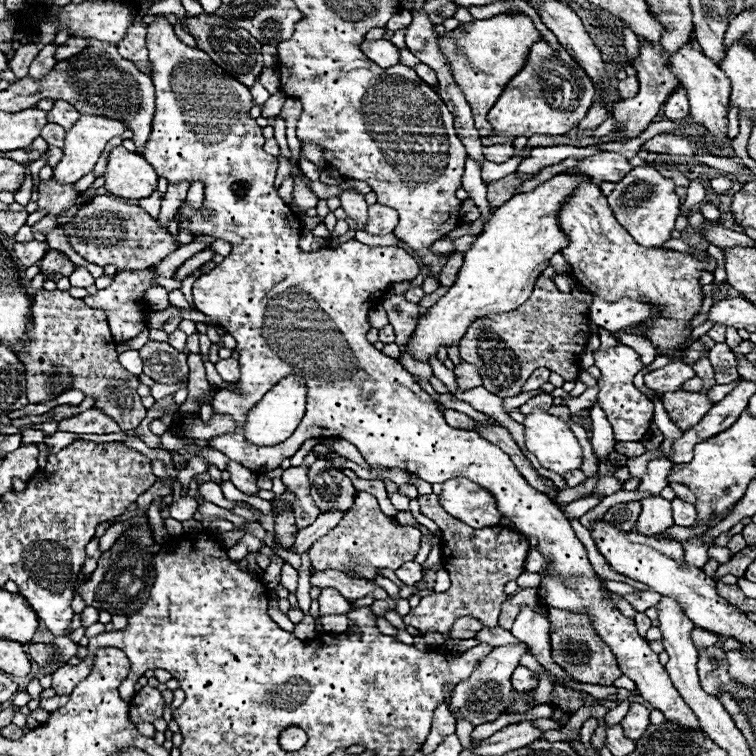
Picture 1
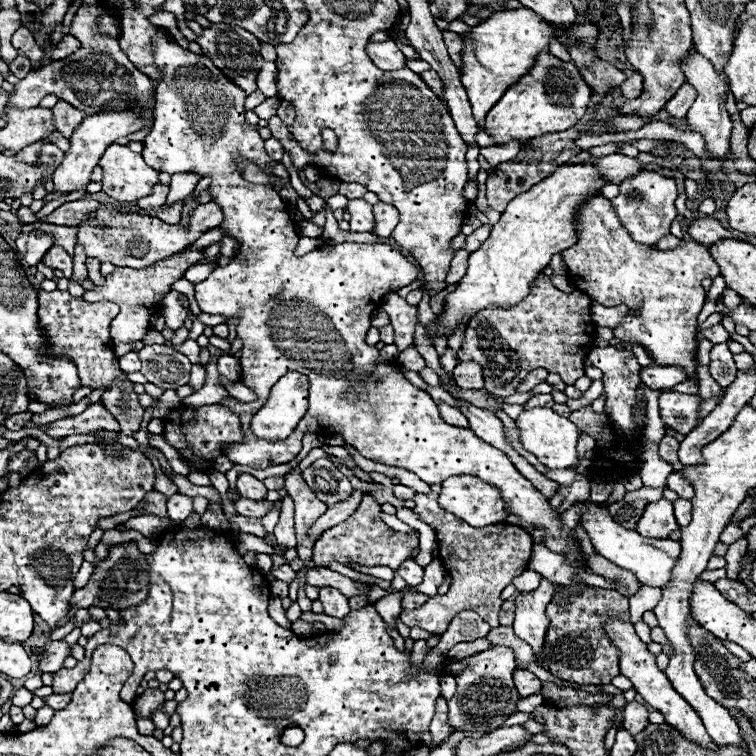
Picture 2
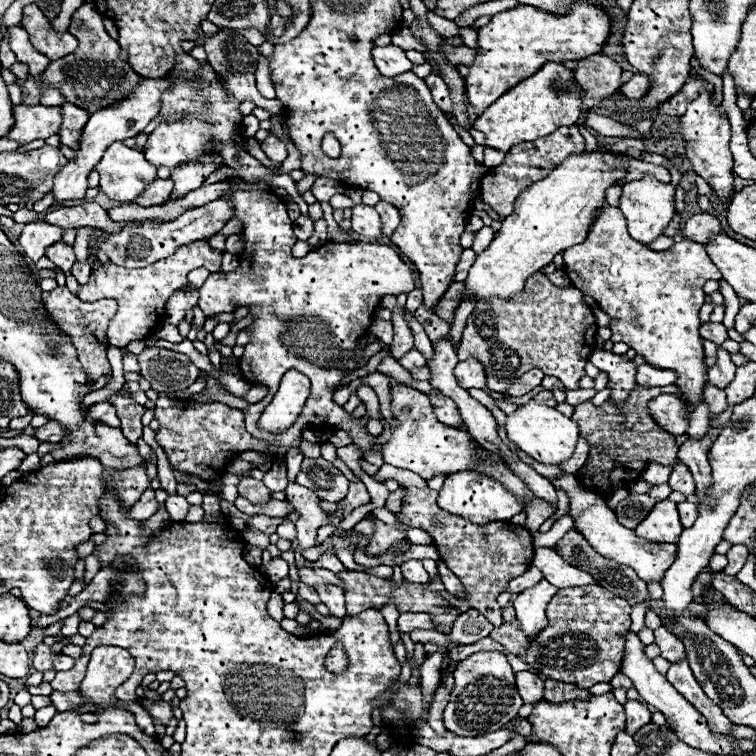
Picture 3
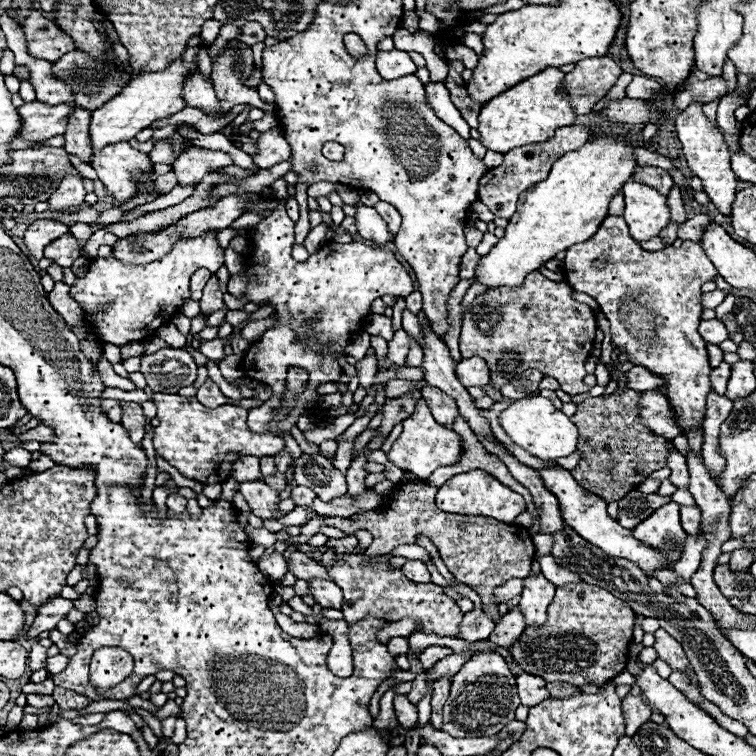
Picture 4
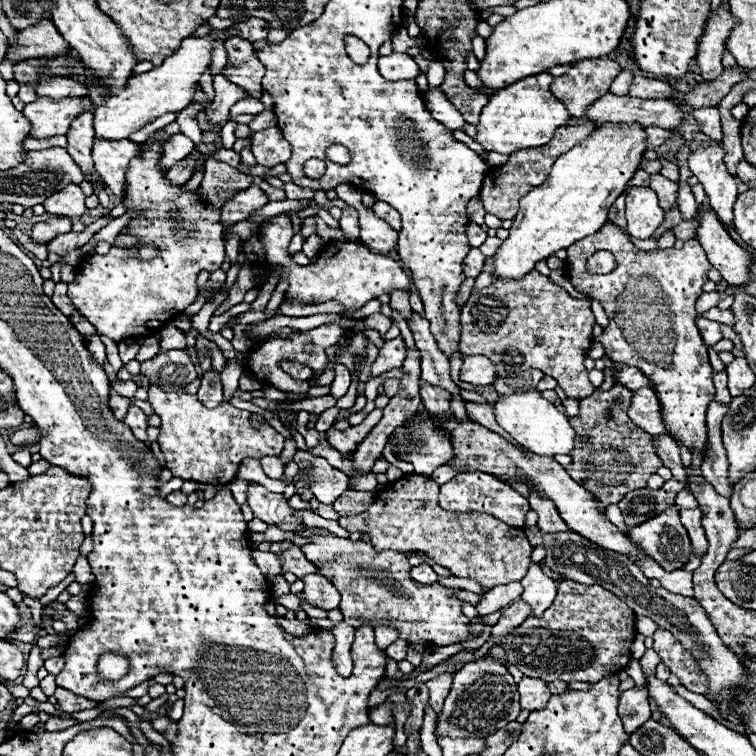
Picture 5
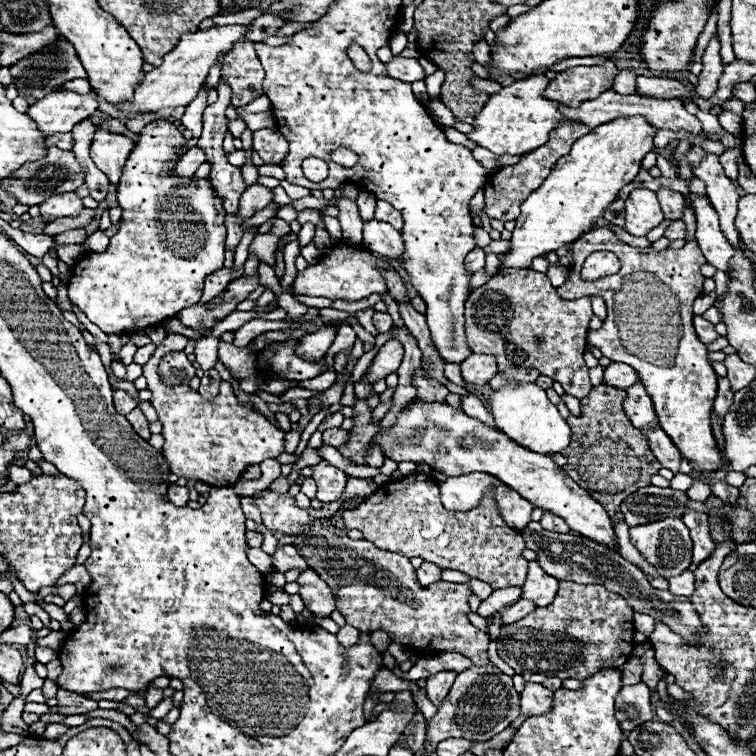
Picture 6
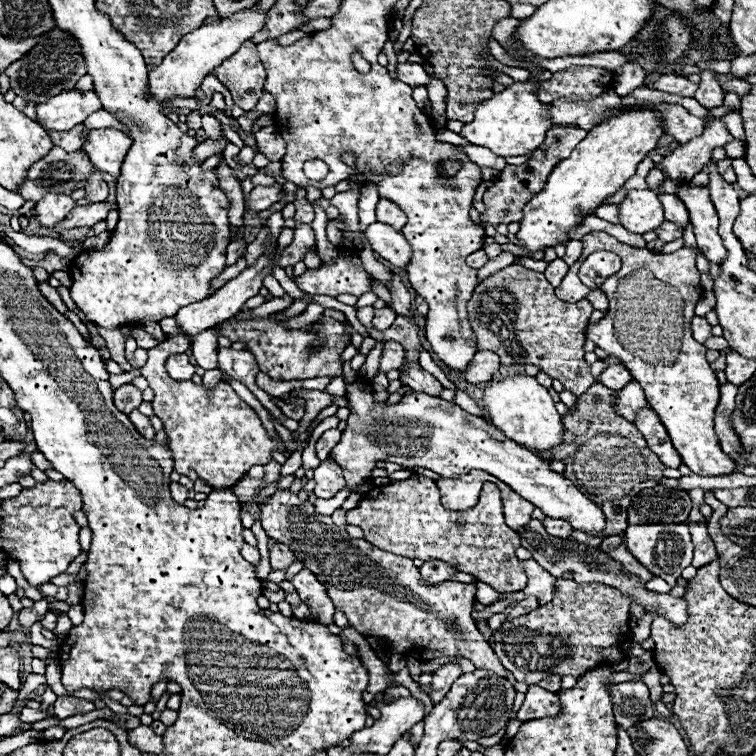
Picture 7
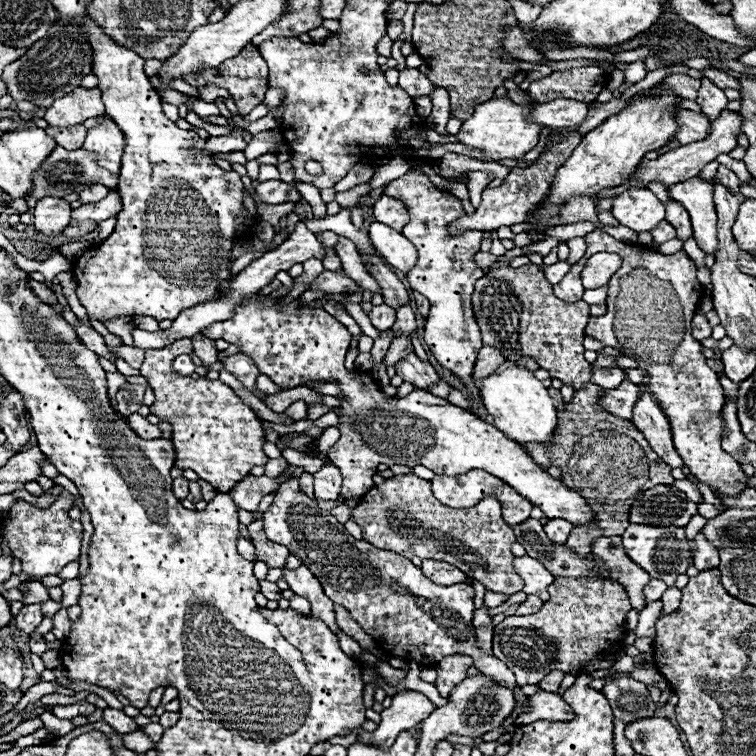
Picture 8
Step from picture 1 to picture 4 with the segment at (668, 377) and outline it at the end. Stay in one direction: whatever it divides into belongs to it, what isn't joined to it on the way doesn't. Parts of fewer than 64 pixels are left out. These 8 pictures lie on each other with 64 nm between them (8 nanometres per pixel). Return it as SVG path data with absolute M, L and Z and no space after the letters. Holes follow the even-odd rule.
M634 366L630 368L628 372L628 388L634 388L638 392L644 392L644 390L654 390L654 388L660 388L666 384L666 378L650 372L648 368L644 366Z

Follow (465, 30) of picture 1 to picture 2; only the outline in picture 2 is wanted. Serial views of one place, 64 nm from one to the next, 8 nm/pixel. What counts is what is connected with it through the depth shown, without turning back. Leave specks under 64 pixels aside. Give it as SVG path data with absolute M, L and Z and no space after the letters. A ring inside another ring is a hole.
M528 8L496 12L478 26L472 26L470 36L462 36L464 42L470 46L470 52L462 54L464 58L460 78L480 128L484 126L486 112L498 102L498 98L502 98L506 88L514 84L514 80L518 80L522 72L532 68L538 52L548 50L550 36L556 36L560 40L556 28L548 26L542 18L536 16L536 12Z

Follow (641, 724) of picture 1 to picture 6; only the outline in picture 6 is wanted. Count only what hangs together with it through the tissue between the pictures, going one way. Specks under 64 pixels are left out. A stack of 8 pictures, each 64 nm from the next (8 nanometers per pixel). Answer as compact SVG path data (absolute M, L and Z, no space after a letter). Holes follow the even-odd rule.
M638 682L634 686L622 686L616 696L616 718L624 732L632 732L642 722L654 718L650 688L644 682Z

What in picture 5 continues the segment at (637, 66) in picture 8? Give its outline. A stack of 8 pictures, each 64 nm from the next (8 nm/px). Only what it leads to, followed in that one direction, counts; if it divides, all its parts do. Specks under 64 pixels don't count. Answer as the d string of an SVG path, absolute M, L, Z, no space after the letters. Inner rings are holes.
M620 72L620 74L614 78L610 92L618 94L618 96L626 96L628 90L630 90L630 80L632 80L632 74L630 74L630 72Z

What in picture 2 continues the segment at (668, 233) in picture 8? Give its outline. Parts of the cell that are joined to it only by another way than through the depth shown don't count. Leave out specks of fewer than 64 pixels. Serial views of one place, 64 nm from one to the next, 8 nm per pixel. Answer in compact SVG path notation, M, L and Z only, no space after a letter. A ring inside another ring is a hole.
M696 218L690 222L688 234L702 244L716 244L718 240L736 240L736 236L724 228L716 218Z

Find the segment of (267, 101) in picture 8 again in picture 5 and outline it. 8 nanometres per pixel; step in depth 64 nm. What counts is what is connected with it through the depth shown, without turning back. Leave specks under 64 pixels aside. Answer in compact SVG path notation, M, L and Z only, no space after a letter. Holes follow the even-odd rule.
M240 100L236 106L232 106L232 110L230 110L230 116L228 116L228 120L234 120L236 116L242 116L242 114L260 114L264 110L264 104L260 102L260 100Z

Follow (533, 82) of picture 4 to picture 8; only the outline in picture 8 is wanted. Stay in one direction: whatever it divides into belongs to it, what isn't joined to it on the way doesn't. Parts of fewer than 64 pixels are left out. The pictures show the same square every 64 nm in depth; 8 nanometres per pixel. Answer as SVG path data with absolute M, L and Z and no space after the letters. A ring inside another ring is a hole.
M508 94L502 98L490 98L490 100L476 106L472 118L462 124L462 128L456 136L462 144L466 144L470 148L478 148L494 160L520 158L526 152L530 152L532 148L536 148L536 144L540 142L540 132L544 128L542 124L528 120L532 110L534 110L532 102L530 104L516 104L510 100Z

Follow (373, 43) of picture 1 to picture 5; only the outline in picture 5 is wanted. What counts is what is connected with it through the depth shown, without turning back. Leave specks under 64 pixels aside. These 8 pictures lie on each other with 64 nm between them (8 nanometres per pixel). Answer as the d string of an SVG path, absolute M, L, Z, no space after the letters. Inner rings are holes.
M392 52L388 56L380 56L378 72L386 80L410 80L420 74L420 68L412 56L404 52Z

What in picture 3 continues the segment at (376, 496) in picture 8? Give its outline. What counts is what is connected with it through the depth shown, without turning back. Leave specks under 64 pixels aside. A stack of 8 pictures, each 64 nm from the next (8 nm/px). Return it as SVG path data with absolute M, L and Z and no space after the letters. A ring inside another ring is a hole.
M288 482L286 498L294 506L294 512L298 512L296 520L296 546L298 552L314 548L316 546L316 530L324 525L338 525L343 519L328 518L322 508L320 500L312 490L306 486L300 486L298 482ZM406 488L406 492L408 494L402 500L404 516L400 516L400 522L430 532L442 562L458 576L468 594L500 594L512 578L522 576L528 570L534 556L534 546L532 534L526 528L510 522L476 526L460 516L442 512L442 508L436 504L436 490ZM378 520L374 540L372 540L370 548L368 548L368 554L372 556L372 554L378 554L378 552L384 552L394 540L402 540L402 538L406 538L406 534L402 530L396 530L396 528L392 528L392 526Z

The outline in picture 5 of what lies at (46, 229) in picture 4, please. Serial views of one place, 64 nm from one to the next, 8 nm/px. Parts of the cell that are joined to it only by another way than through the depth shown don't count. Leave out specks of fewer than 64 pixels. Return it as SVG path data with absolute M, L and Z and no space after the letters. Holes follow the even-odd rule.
M50 218L50 220L34 224L28 236L36 244L48 244L50 240L54 240L54 236L66 234L70 230L72 230L72 220L70 218Z

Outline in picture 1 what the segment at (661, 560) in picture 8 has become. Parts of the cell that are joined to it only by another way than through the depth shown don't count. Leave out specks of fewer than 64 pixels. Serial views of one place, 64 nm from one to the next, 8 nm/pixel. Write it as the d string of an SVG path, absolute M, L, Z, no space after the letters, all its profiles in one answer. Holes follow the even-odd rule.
M648 496L640 500L642 512L638 516L636 528L640 534L660 534L666 528L674 526L670 516L670 502L662 496Z

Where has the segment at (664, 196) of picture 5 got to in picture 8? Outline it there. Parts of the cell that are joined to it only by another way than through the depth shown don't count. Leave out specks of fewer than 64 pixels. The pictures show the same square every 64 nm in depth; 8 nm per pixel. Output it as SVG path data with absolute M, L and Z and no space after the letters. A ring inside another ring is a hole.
M676 200L666 202L666 220L676 226L676 232L678 232L680 240L686 240L686 238L692 236L690 216L688 216L686 208L680 202L676 202Z

